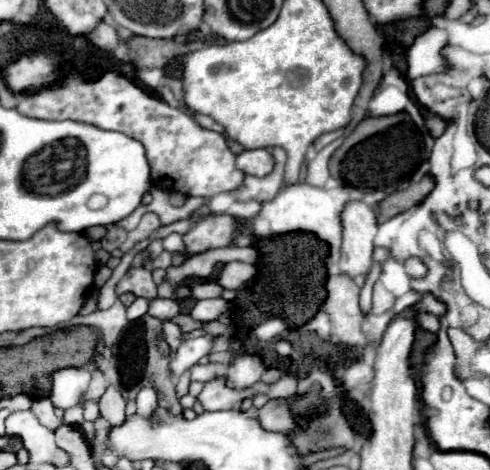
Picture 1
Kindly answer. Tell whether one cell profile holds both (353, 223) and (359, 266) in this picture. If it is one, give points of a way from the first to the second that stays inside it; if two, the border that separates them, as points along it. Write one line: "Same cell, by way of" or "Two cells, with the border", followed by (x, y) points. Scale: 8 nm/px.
Same cell, by way of (357, 245)

